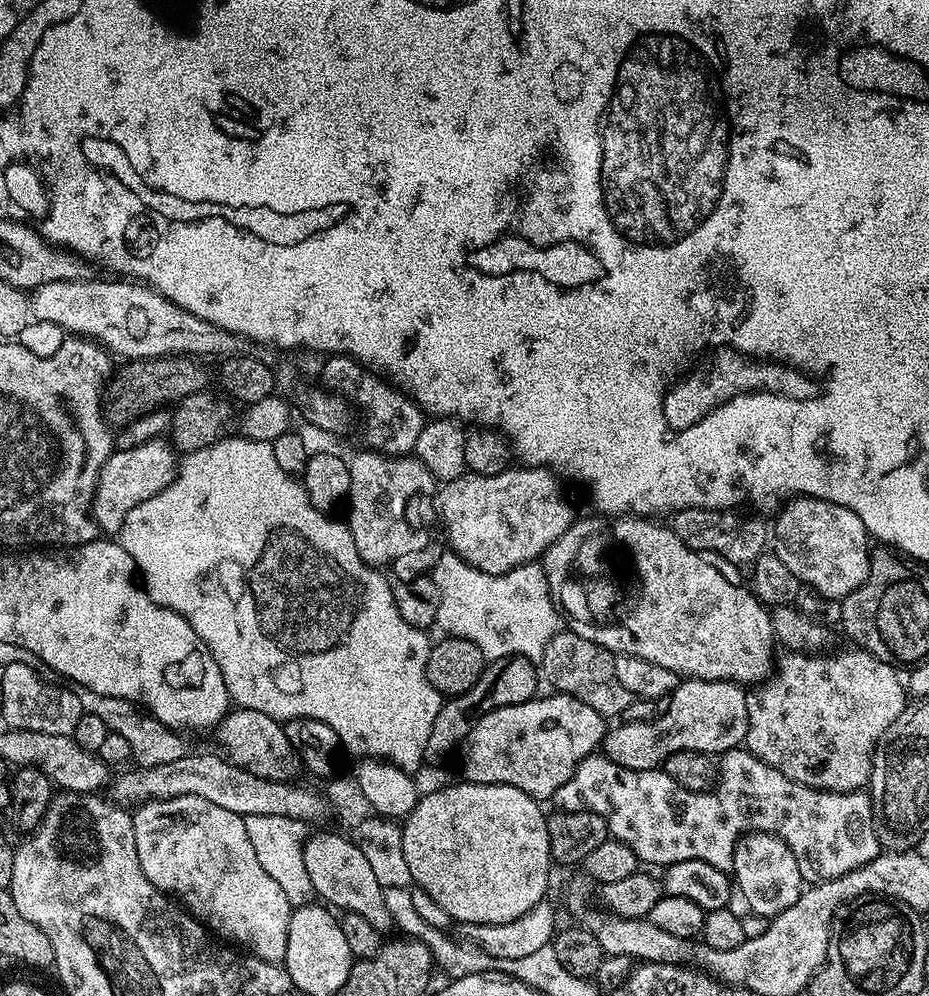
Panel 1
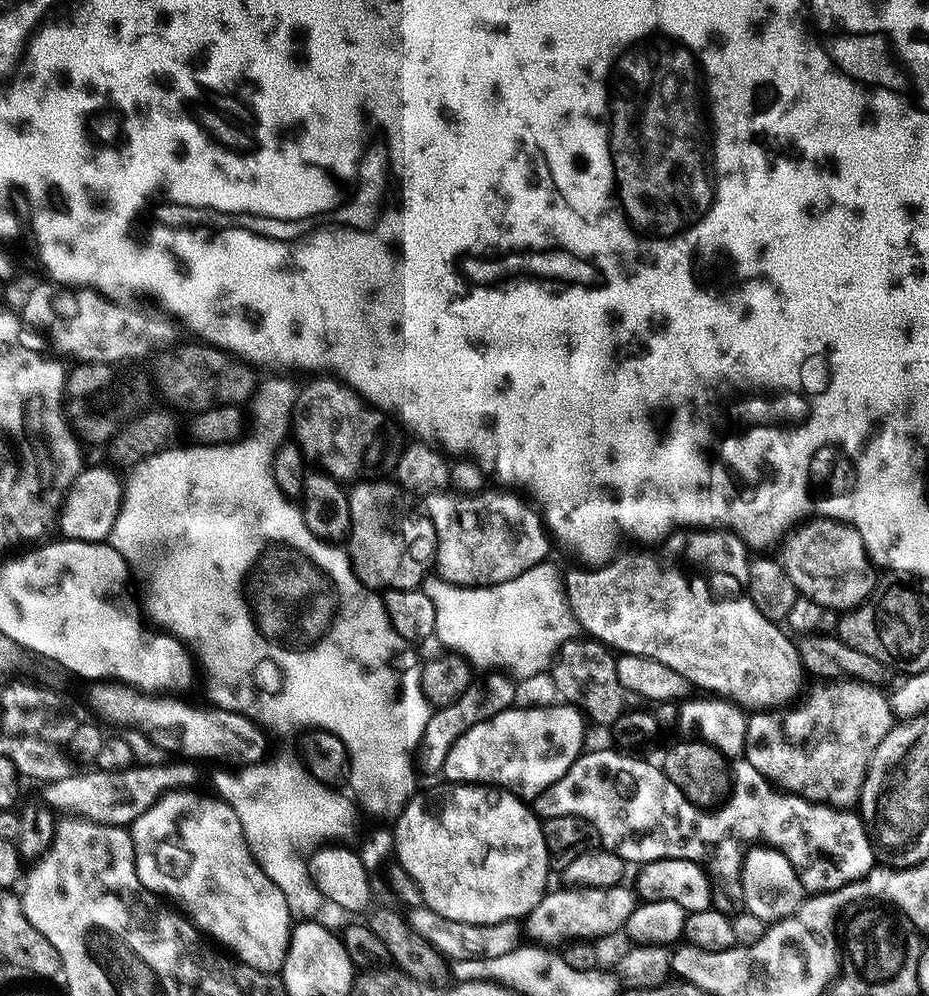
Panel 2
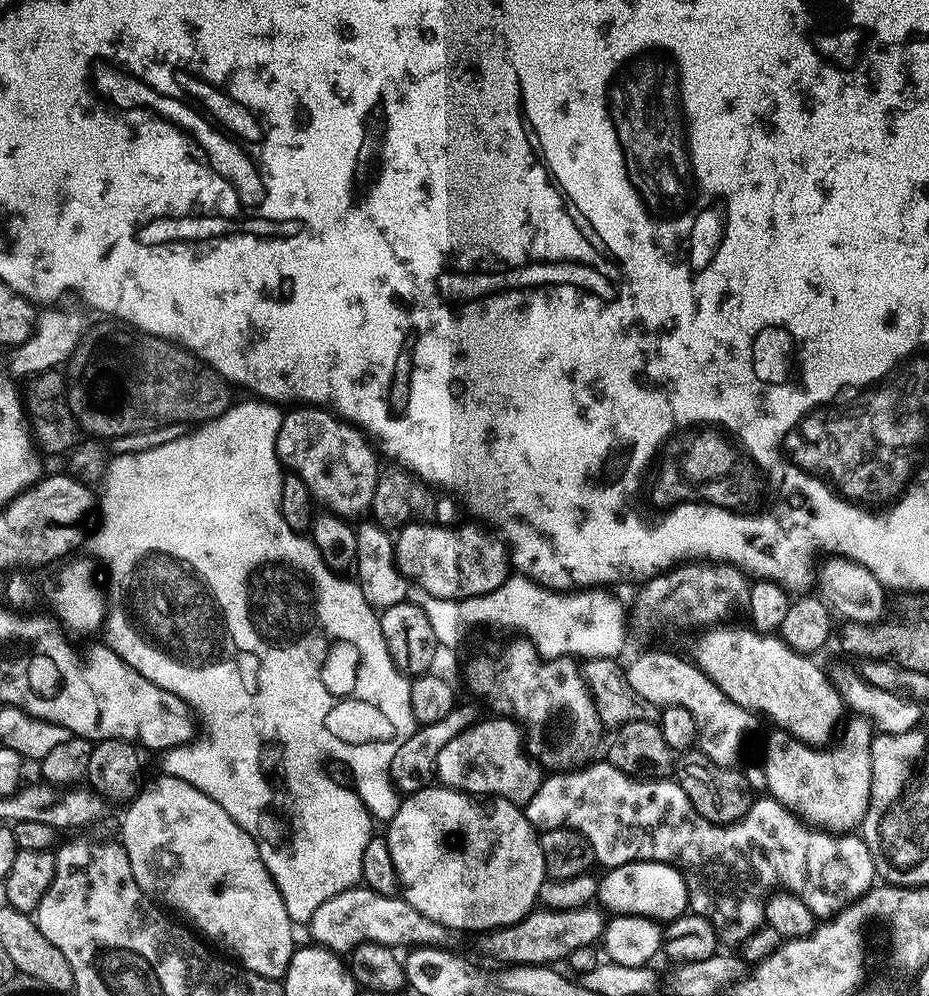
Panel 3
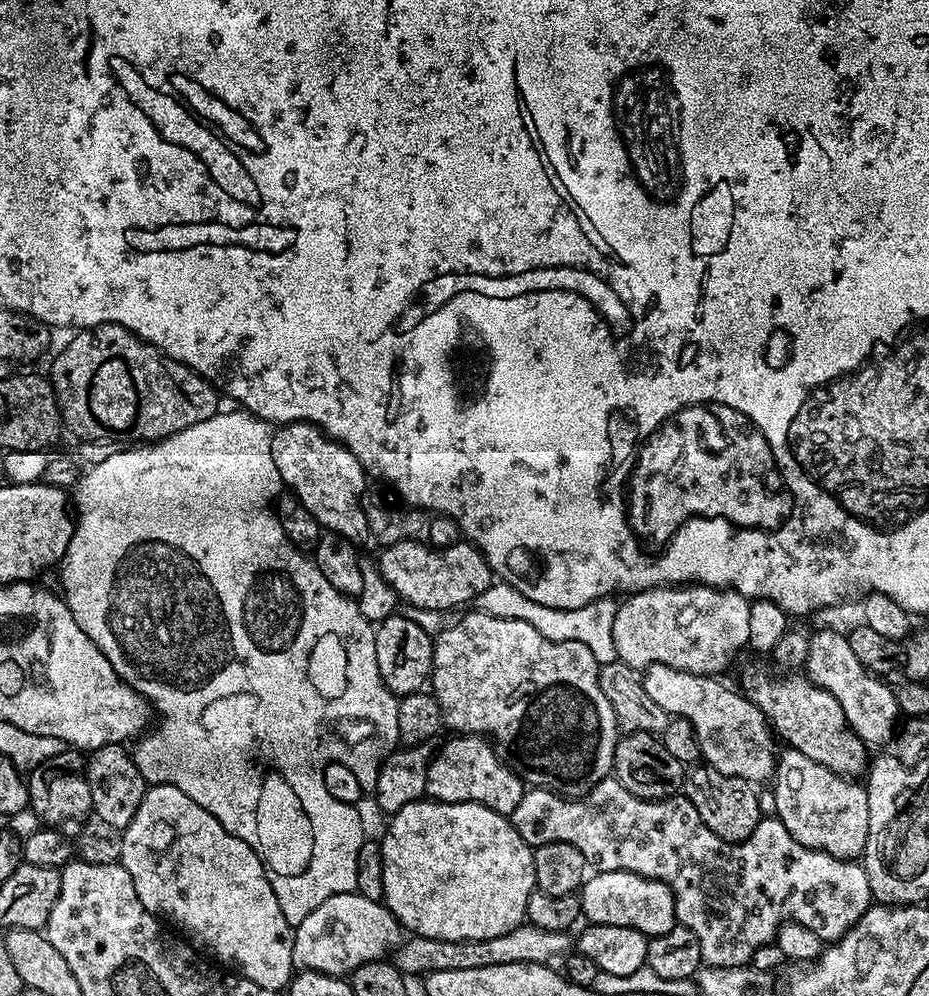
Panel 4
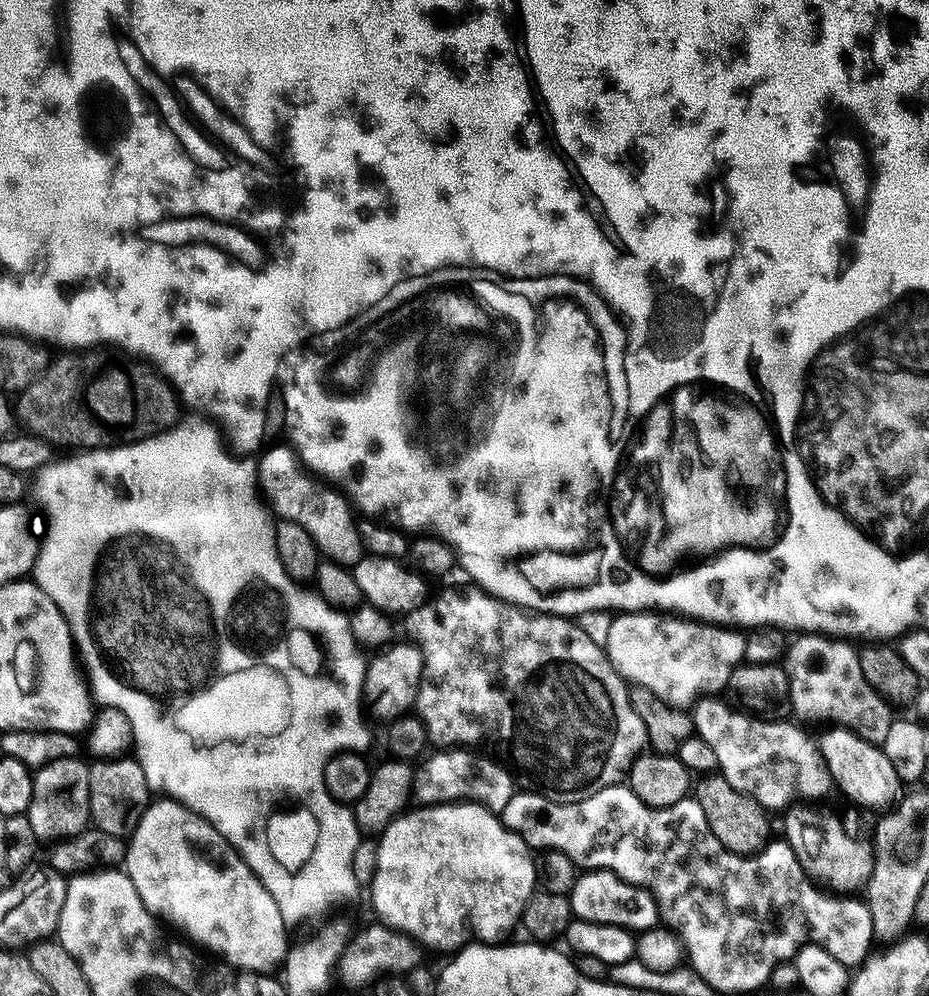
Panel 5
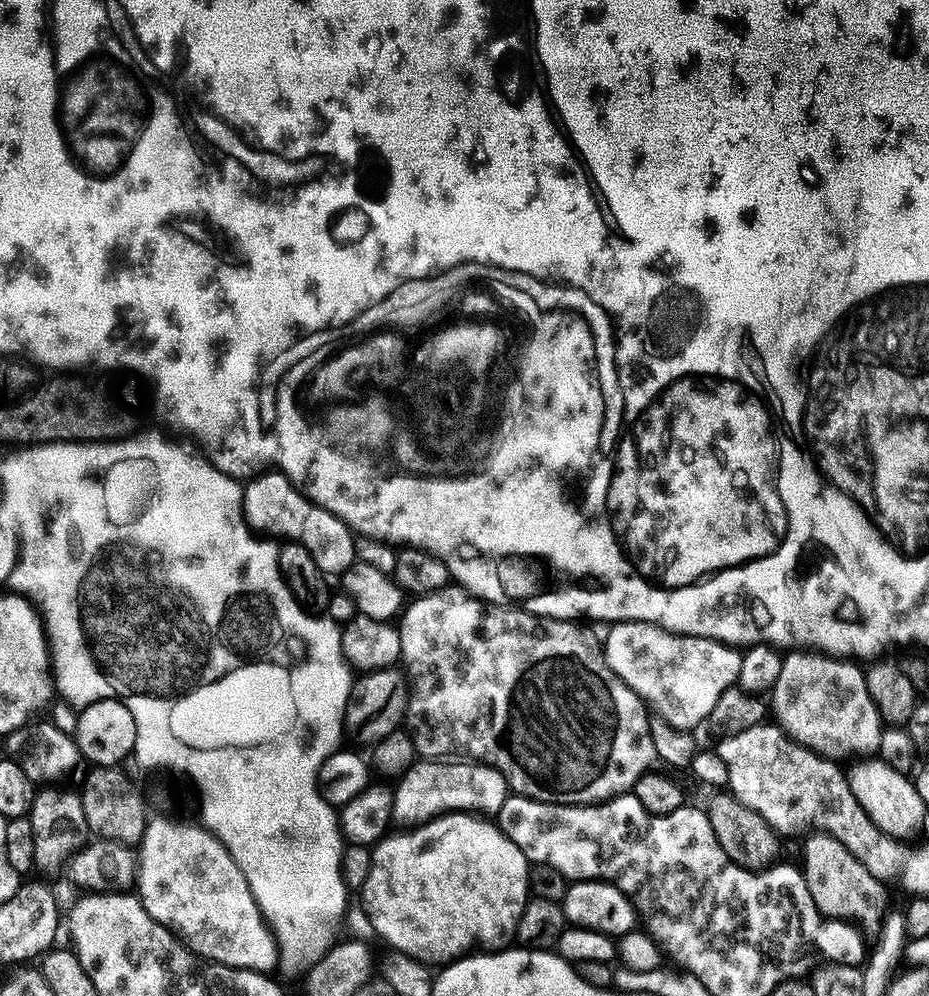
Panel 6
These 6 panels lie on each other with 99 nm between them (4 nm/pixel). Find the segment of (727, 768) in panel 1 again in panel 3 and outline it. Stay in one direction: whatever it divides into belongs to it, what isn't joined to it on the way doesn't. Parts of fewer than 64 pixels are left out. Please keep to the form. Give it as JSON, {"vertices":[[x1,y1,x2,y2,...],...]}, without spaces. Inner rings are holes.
{"vertices":[[589,762,583,768,571,772,552,772,545,775,538,786,538,794,523,805,530,826,537,833,559,828,572,828,581,832,590,842,596,855,596,864,605,868,617,868,630,862,649,860,673,864,679,868,688,887,688,907,697,916,713,925,721,945,740,946,748,936,764,923,764,903,776,889,794,893,802,898,819,919,837,914,846,905,855,903,877,879,876,867,869,847,858,834,836,834,813,830,799,816,782,806,771,796,753,799,748,813,736,823,712,824,686,798,686,790,675,779,641,780,639,776,627,776,618,766,607,762],[819,856,826,856,826,868,820,872]]}

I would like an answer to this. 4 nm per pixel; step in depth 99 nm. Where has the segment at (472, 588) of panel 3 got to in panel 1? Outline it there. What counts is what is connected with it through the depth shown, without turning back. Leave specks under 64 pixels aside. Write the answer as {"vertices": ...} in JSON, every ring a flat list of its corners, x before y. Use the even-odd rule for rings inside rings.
{"vertices":[[509,466,498,474,465,471,463,476,441,483,436,490,434,507,442,521,442,532,444,528,448,535,448,544,452,547,449,549,470,566,495,576,539,561,574,519,572,504,559,482,557,473,543,466]]}

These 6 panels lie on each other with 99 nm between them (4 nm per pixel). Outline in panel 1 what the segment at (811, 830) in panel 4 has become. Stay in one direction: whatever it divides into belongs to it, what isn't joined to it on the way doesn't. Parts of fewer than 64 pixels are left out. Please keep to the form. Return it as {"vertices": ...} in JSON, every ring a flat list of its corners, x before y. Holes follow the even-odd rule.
{"vertices":[[855,646,841,647,839,650,833,650,827,654,809,654,807,652,785,651,784,657,777,659,774,664,774,671,767,680,749,687,747,689,748,697,746,698,746,714,748,715,748,729,746,730,746,738,743,747,762,762,766,762,766,766,770,766,774,770,778,770,782,774,786,774,786,778,790,778,794,782,798,782,802,786,810,786,816,788,819,792,859,792,871,781,872,778,872,759,876,753,876,748,880,744,882,734,886,734,886,730,890,730,890,726,894,726,894,722,898,718,898,714,902,714,906,707,906,684,893,665,882,662,878,658,874,658,865,652,864,649]]}

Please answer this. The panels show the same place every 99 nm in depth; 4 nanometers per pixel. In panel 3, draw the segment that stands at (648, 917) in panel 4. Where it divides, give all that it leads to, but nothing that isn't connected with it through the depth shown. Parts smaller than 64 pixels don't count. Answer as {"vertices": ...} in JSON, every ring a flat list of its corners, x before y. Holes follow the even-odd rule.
{"vertices":[[639,860,623,864,617,868,609,868,603,873,600,881,598,904,609,913,626,916,648,916,657,922,676,920,689,911,688,887,679,868,673,864]]}

